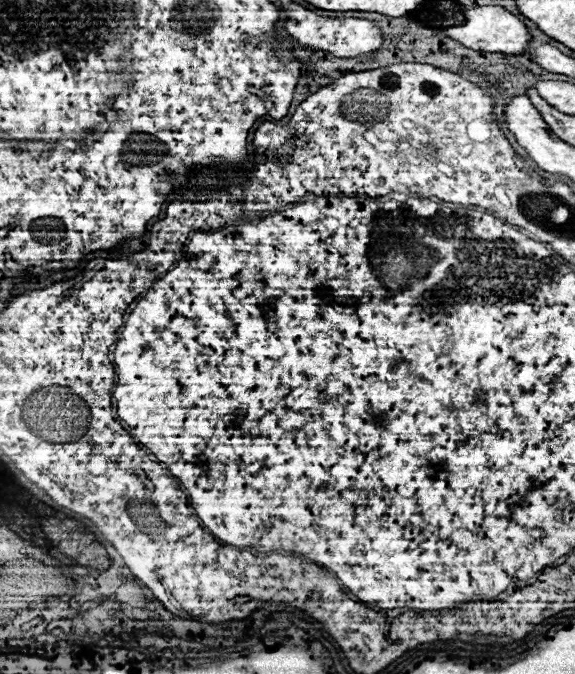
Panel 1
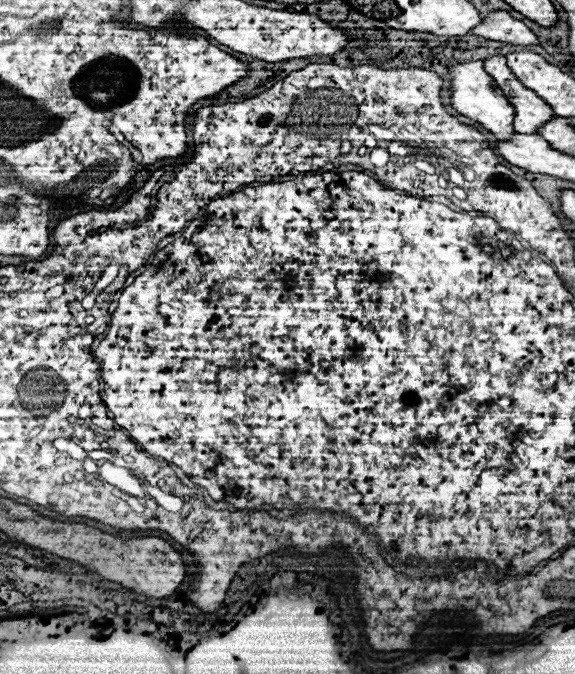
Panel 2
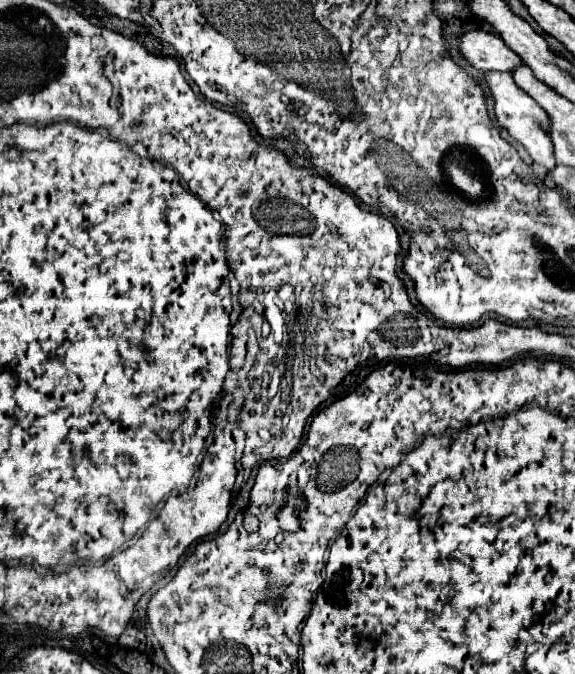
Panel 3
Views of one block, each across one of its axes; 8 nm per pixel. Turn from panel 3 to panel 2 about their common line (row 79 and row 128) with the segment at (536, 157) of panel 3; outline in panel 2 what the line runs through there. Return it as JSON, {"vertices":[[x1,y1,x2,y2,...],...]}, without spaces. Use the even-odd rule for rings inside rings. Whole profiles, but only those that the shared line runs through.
{"vertices":[[480,60,474,62,450,62,448,74,452,78,452,88,450,88,450,104,466,118,482,124,486,130,496,134,498,138,508,138,514,134,512,128,512,118,514,118,514,108,508,102,508,98,502,94,502,90,496,86,494,78,490,78,484,70,484,64]]}

